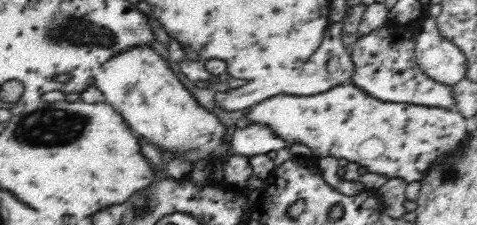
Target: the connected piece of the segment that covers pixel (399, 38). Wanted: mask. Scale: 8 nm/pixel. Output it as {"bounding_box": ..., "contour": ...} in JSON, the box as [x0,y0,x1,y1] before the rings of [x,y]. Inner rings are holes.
{"bounding_box":[349,22,455,109],"contour":[[[386,22],[353,43],[349,55],[353,63],[350,81],[368,95],[392,103],[413,103],[428,107],[454,109],[455,103],[448,85],[430,79],[415,60],[416,33],[414,25]]]}

